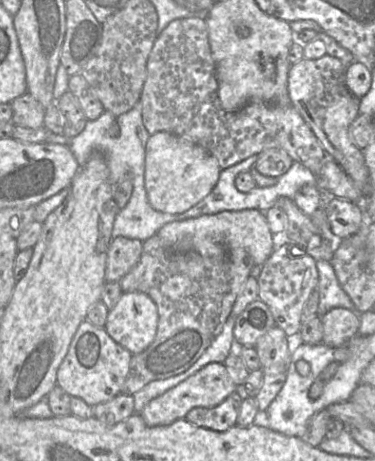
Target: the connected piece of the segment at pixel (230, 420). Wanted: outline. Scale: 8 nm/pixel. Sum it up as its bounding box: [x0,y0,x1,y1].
[185,390,244,432]

